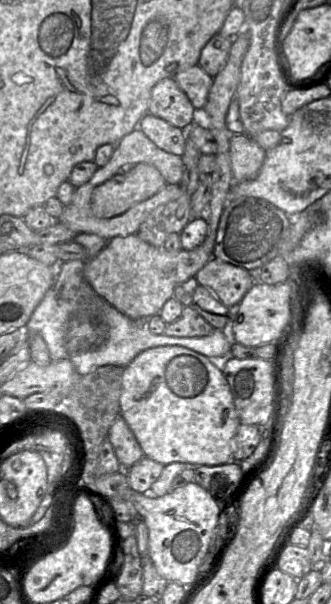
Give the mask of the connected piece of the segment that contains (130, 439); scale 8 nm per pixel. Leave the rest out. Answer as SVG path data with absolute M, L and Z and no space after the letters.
M121 415L111 425L108 439L124 468L130 468L144 456L135 435Z

